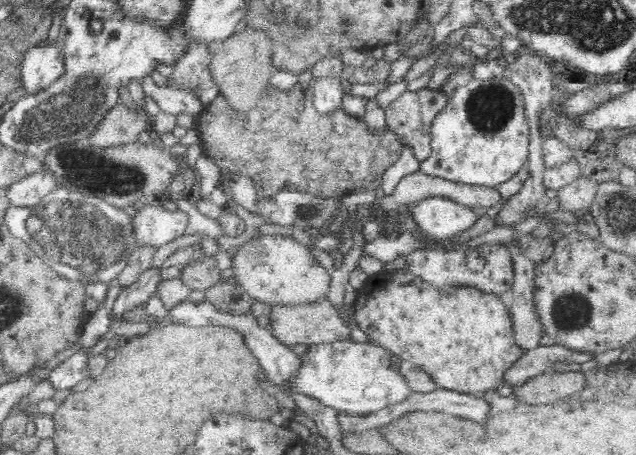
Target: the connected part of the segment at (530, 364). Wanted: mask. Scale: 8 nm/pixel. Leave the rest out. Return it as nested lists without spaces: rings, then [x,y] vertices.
[[[544,341],[538,347],[525,351],[524,355],[505,373],[504,383],[520,385],[531,377],[548,372],[554,363],[582,363],[596,353],[579,352],[566,346]]]

